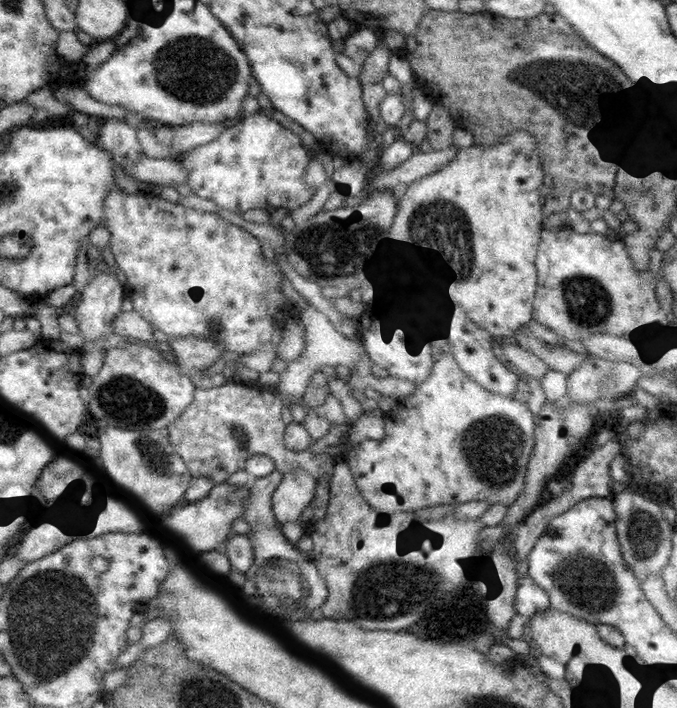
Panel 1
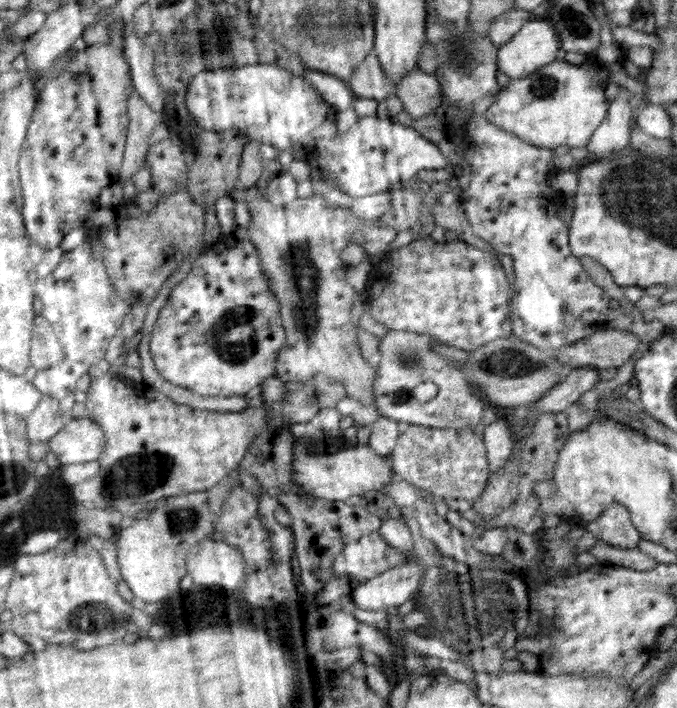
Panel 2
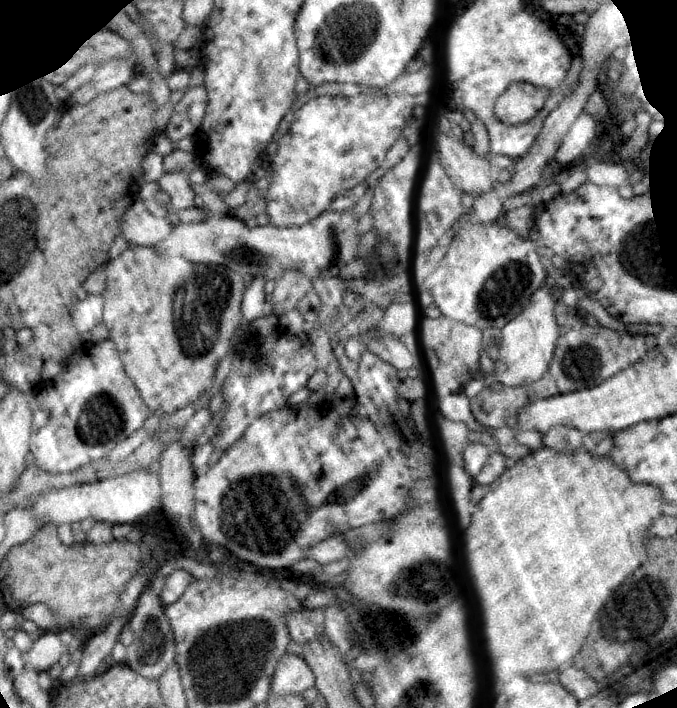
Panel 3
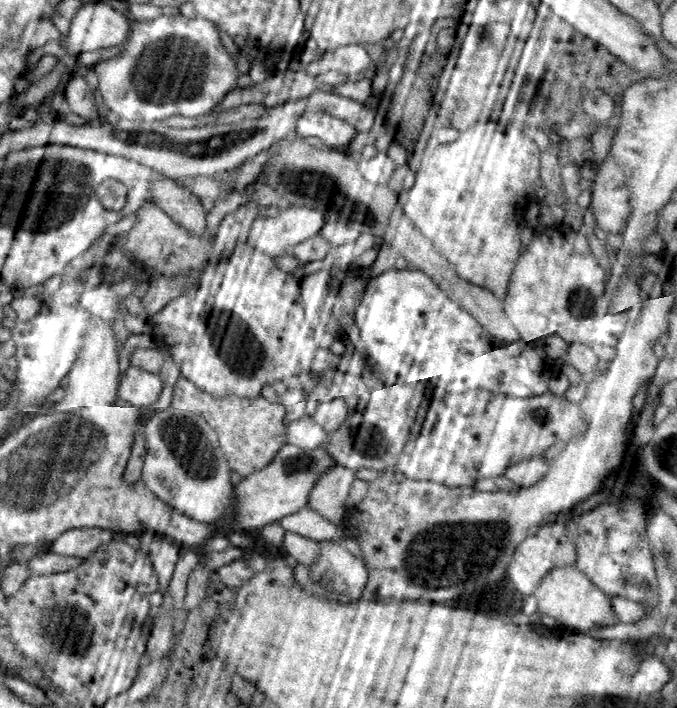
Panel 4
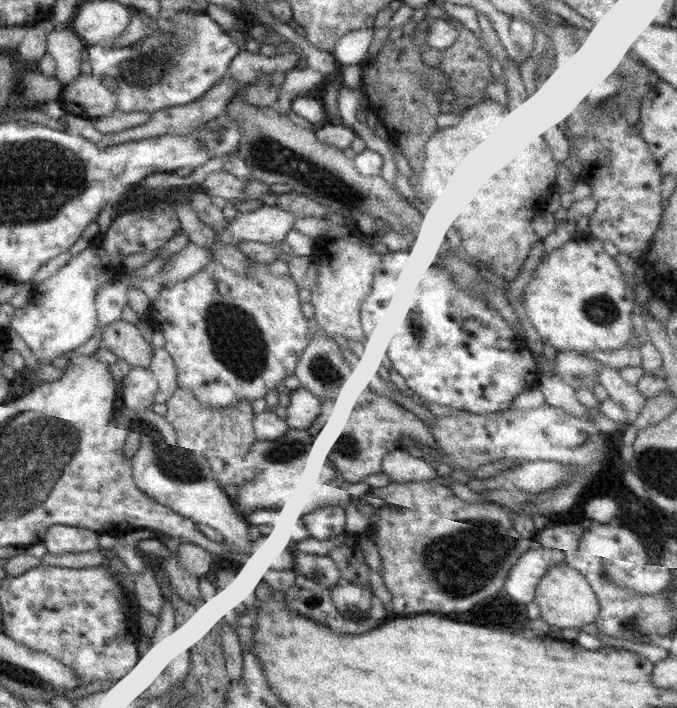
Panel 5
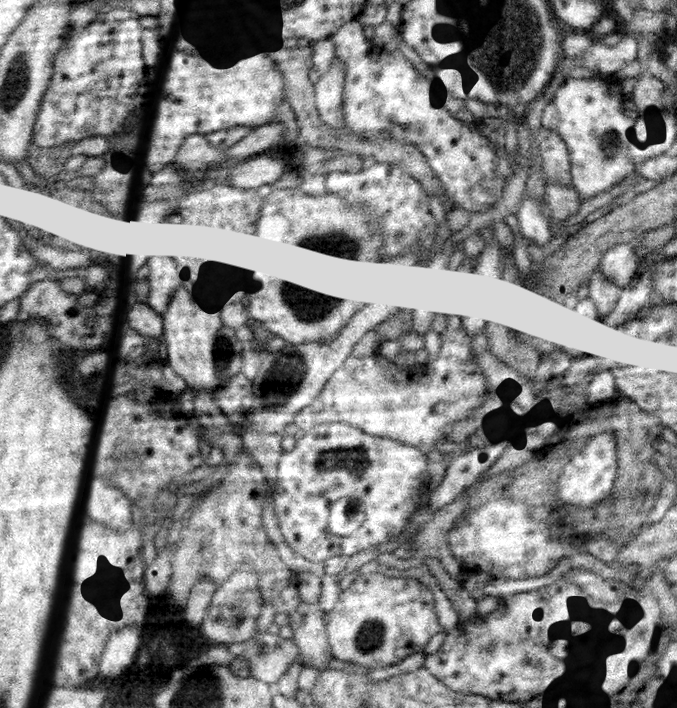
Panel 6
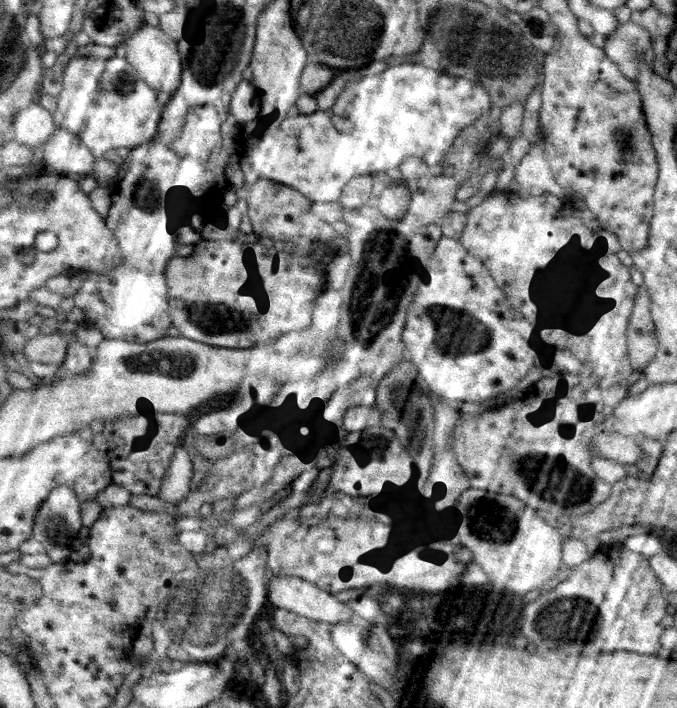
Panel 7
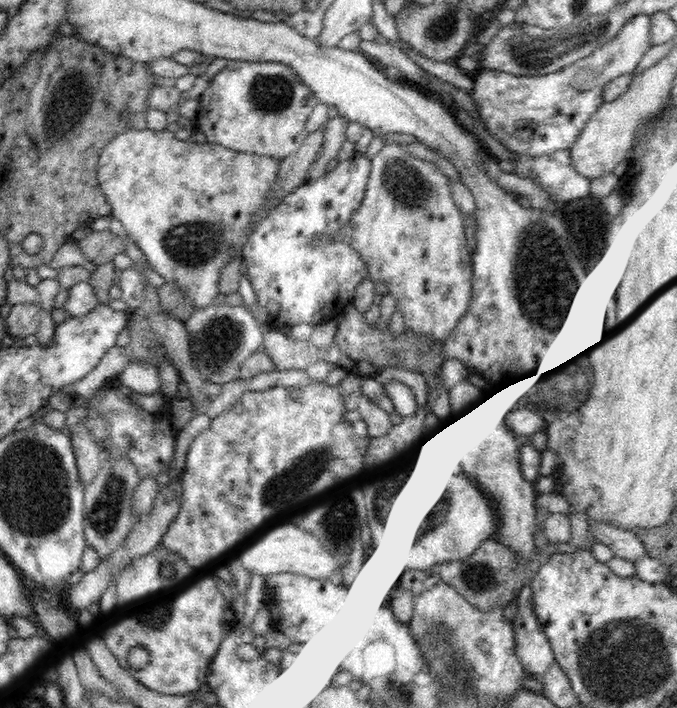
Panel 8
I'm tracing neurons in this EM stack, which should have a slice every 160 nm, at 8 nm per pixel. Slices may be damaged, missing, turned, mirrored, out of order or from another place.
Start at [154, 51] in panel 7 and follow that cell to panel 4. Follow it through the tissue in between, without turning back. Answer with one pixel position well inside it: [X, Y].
[96, 26]

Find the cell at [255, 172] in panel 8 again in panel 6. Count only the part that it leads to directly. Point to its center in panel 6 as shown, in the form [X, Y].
[496, 537]

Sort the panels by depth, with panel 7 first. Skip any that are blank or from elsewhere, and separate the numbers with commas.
7, 2, 6, 5, 4, 8, 1, 3

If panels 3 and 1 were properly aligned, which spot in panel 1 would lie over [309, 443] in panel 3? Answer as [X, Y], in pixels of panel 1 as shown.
[417, 419]

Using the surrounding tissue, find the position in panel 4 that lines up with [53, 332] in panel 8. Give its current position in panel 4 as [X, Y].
[329, 87]

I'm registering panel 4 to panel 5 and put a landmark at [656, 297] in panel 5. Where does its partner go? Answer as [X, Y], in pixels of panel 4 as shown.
[640, 295]

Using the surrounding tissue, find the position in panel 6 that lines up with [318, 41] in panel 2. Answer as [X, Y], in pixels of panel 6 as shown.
[645, 381]

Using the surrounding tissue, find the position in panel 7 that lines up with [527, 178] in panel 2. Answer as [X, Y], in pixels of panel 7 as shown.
[149, 178]

